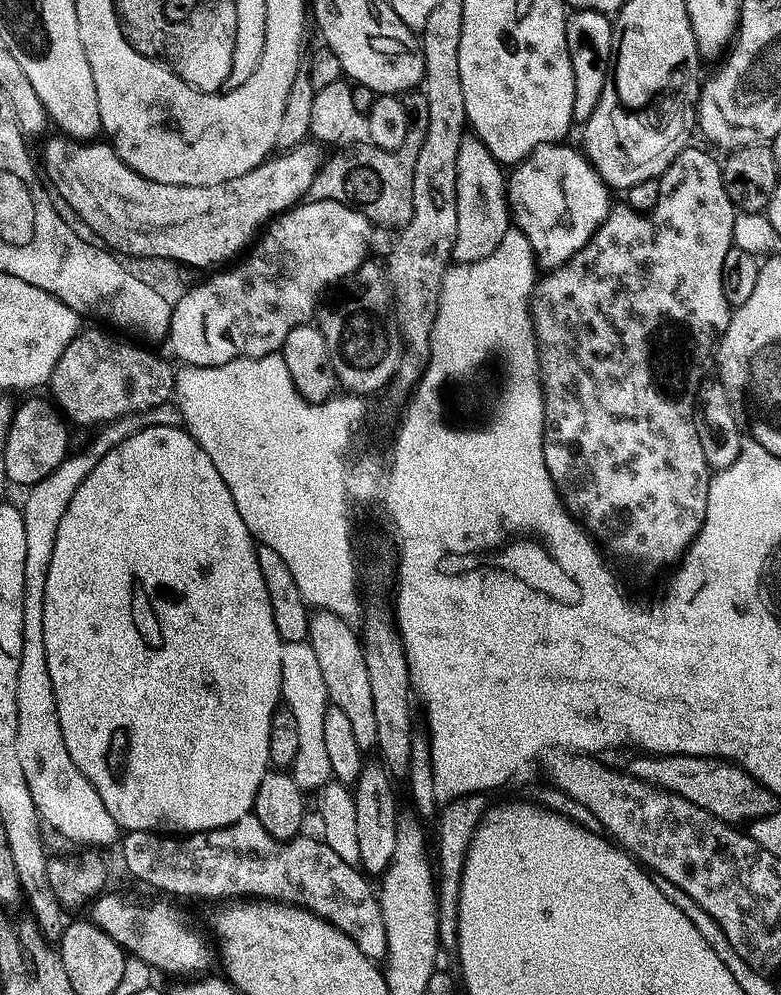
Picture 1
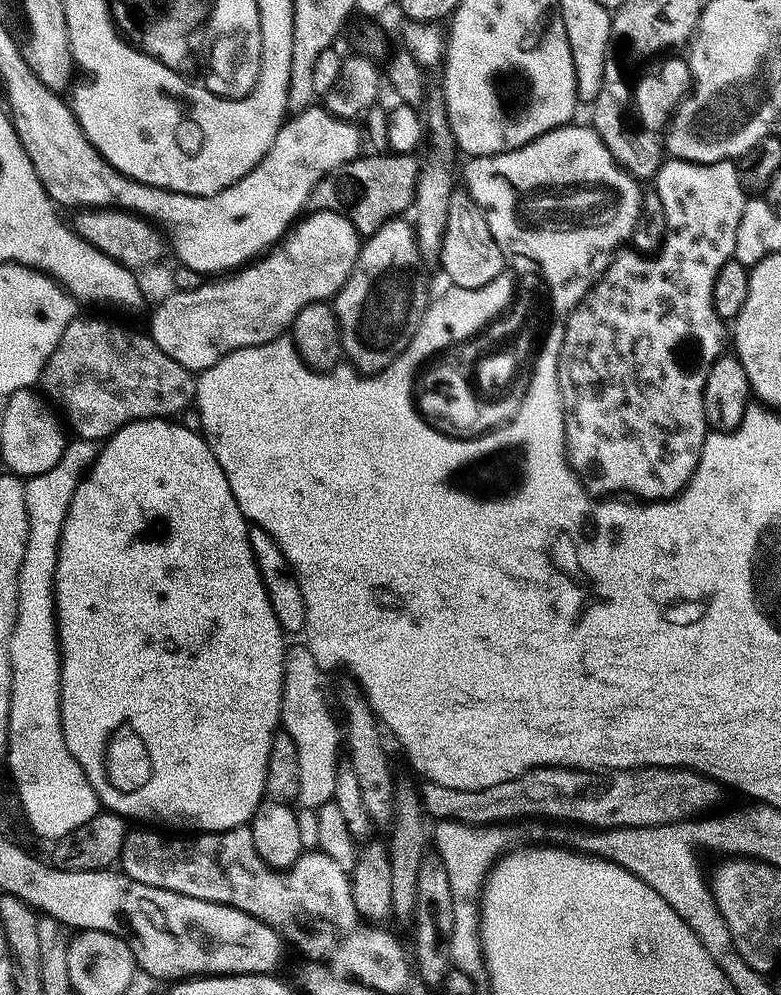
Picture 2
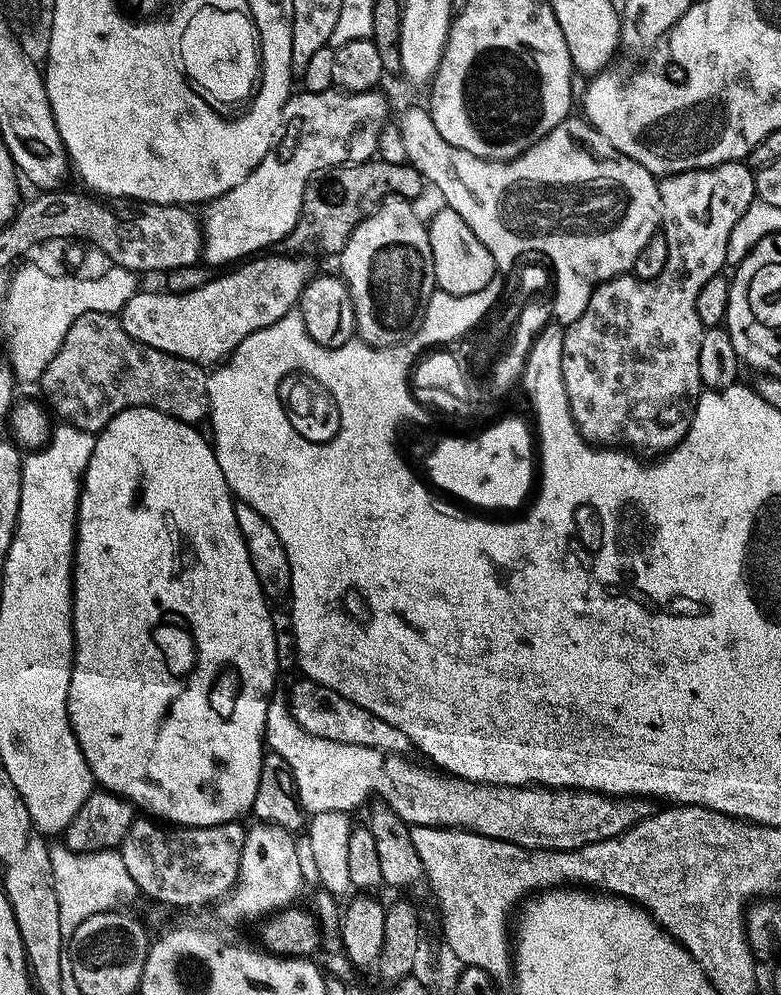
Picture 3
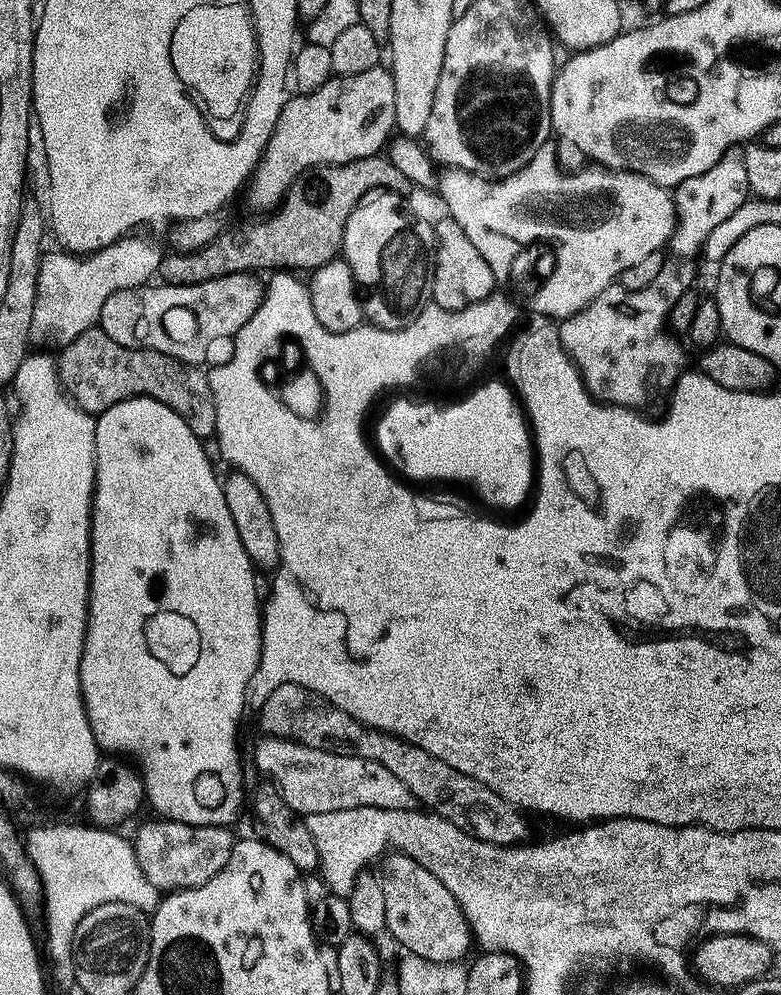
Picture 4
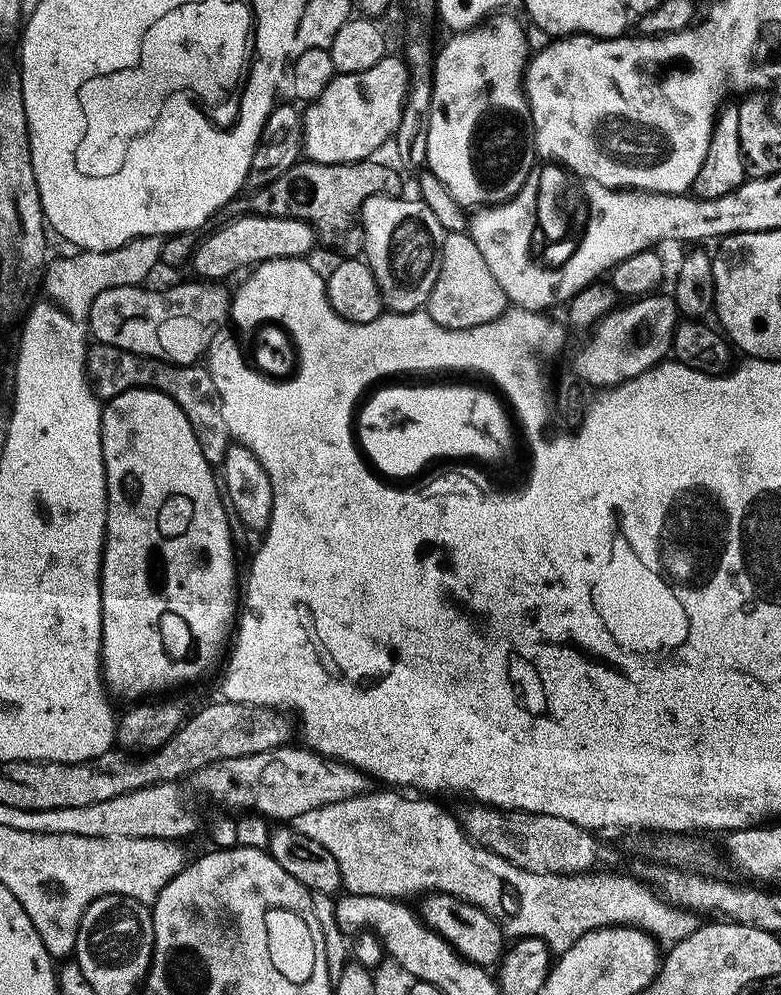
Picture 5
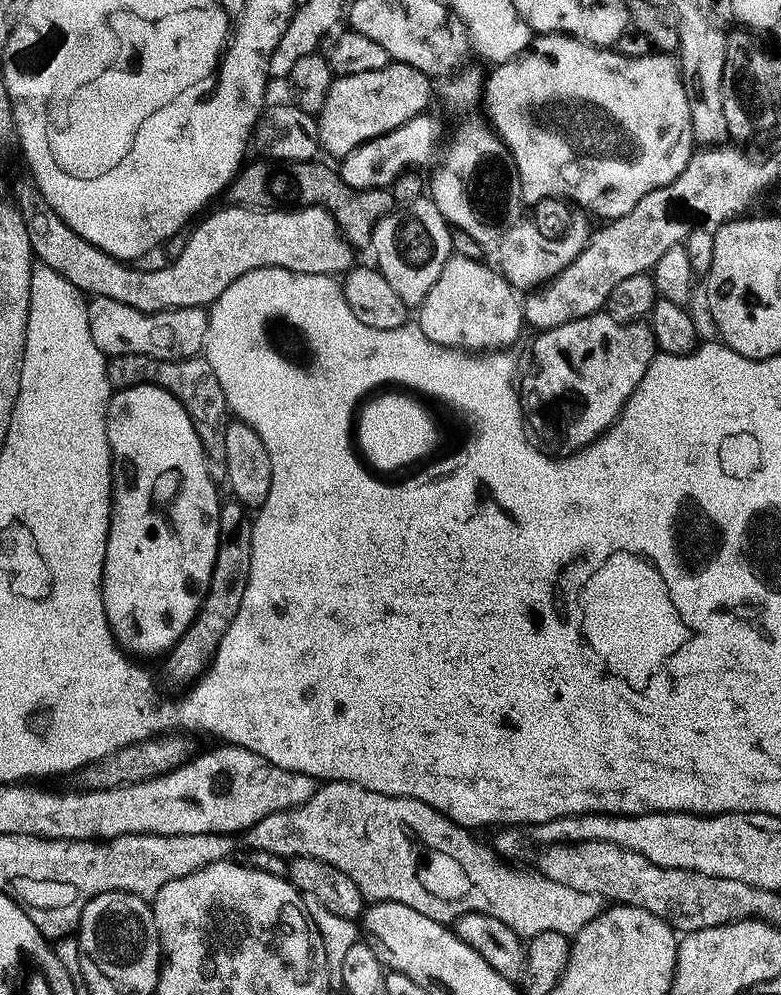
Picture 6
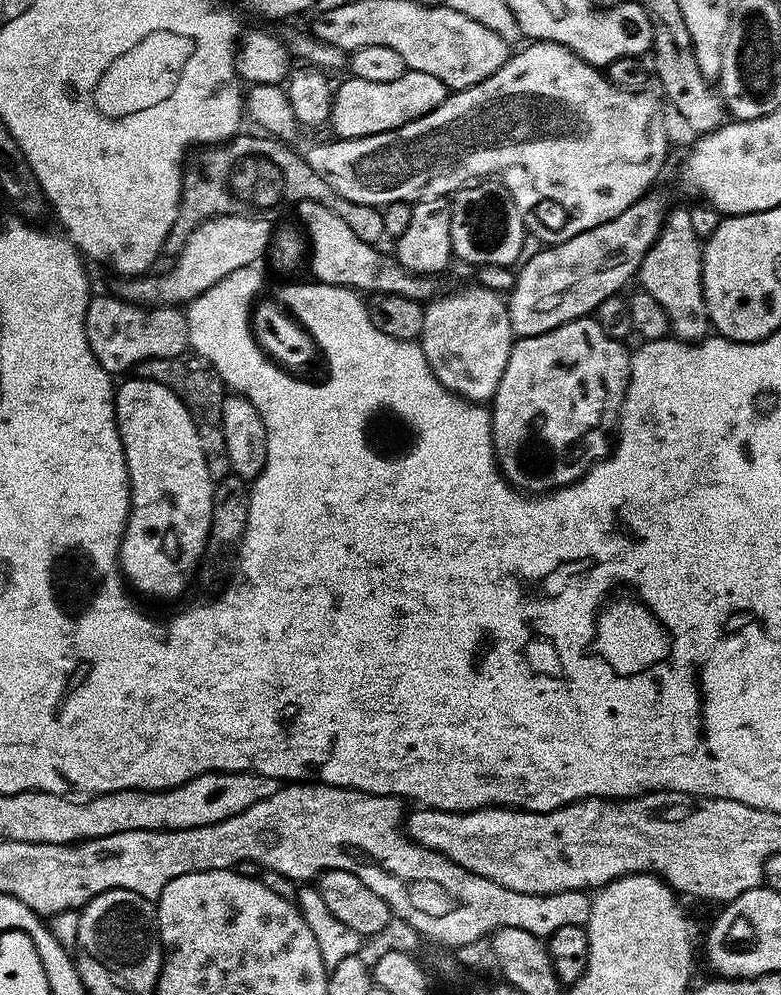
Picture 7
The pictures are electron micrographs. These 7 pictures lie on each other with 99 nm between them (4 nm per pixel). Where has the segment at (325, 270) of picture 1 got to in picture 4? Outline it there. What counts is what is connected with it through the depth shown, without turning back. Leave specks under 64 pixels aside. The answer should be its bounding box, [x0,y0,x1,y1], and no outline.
[99,274,265,364]

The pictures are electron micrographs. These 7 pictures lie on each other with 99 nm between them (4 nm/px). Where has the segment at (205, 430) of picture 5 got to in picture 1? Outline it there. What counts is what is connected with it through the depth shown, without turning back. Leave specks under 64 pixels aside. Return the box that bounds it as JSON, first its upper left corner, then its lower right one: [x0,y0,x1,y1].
[50,331,177,429]

